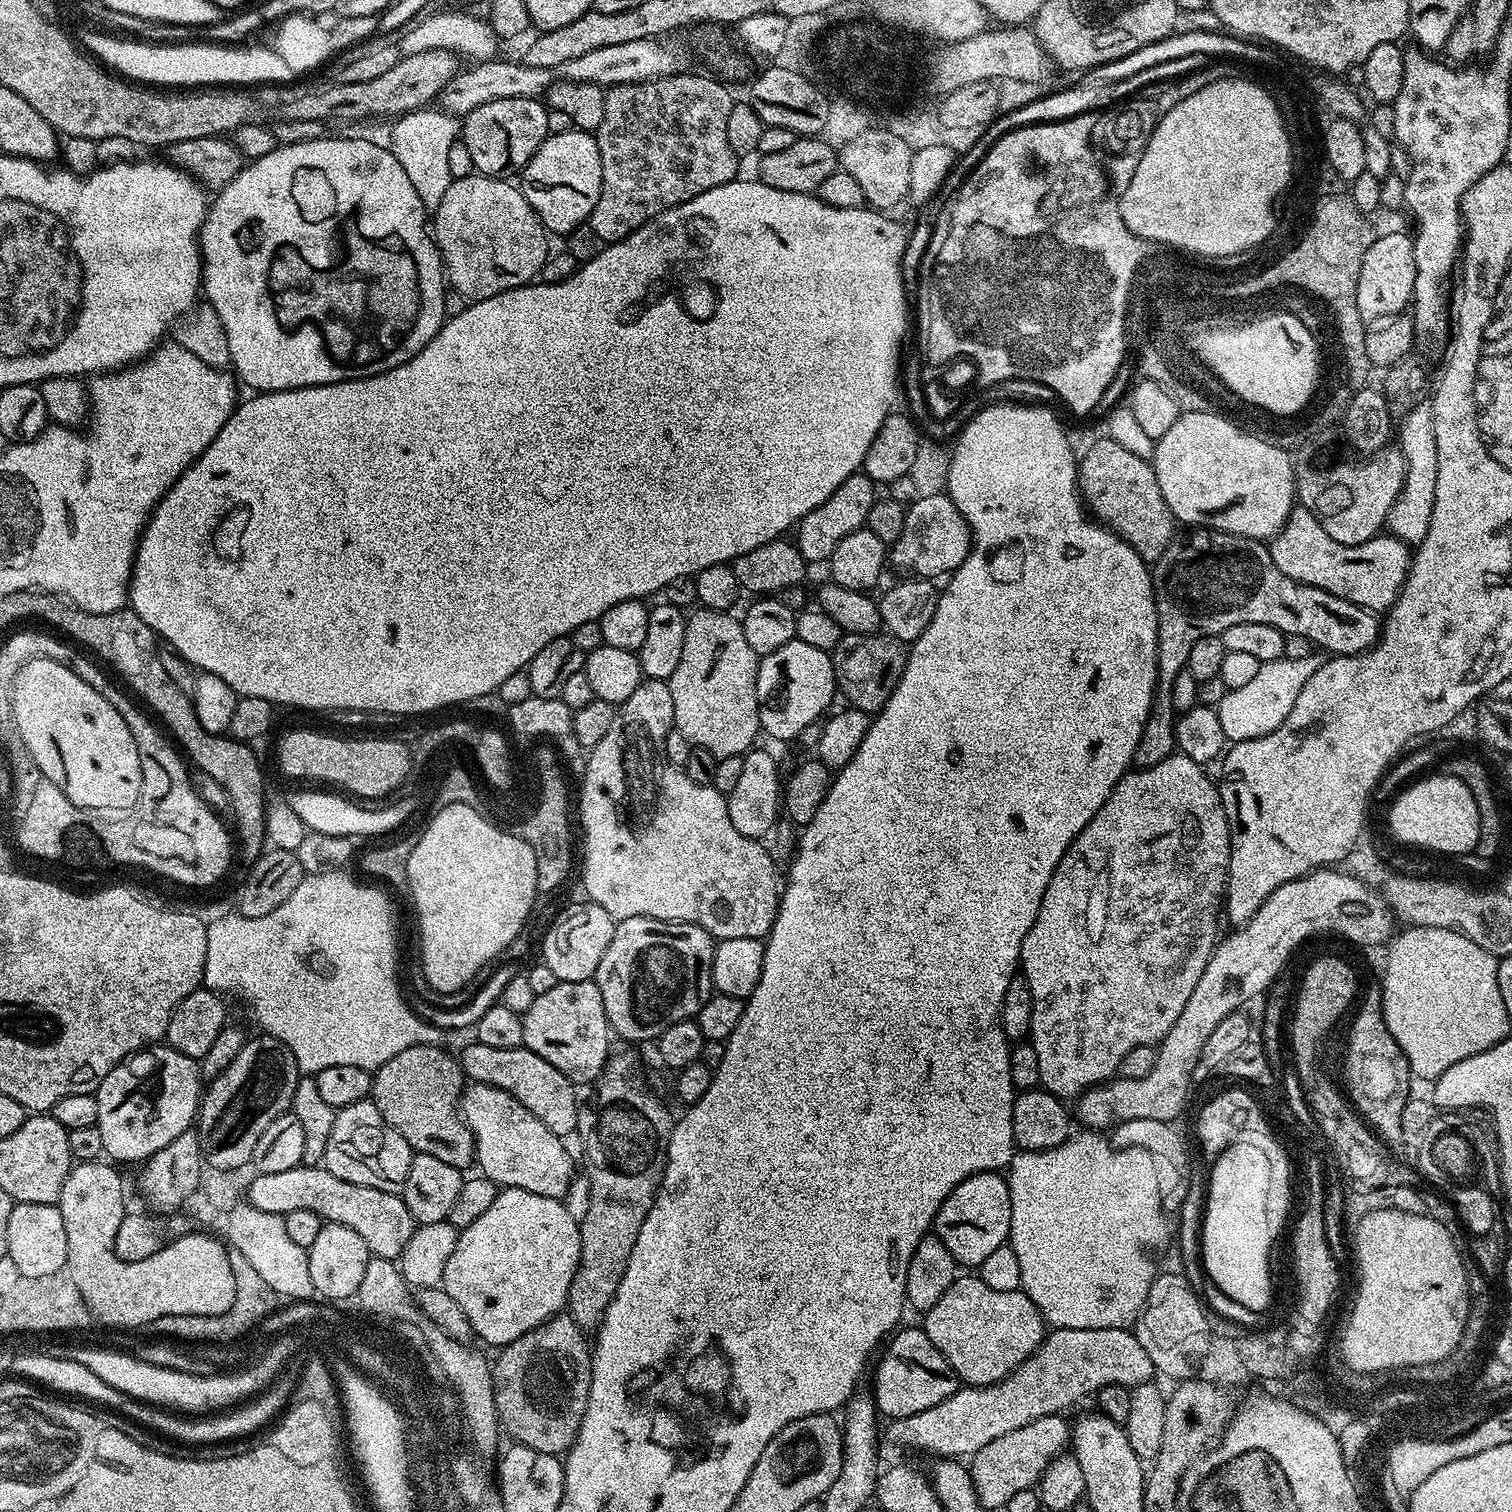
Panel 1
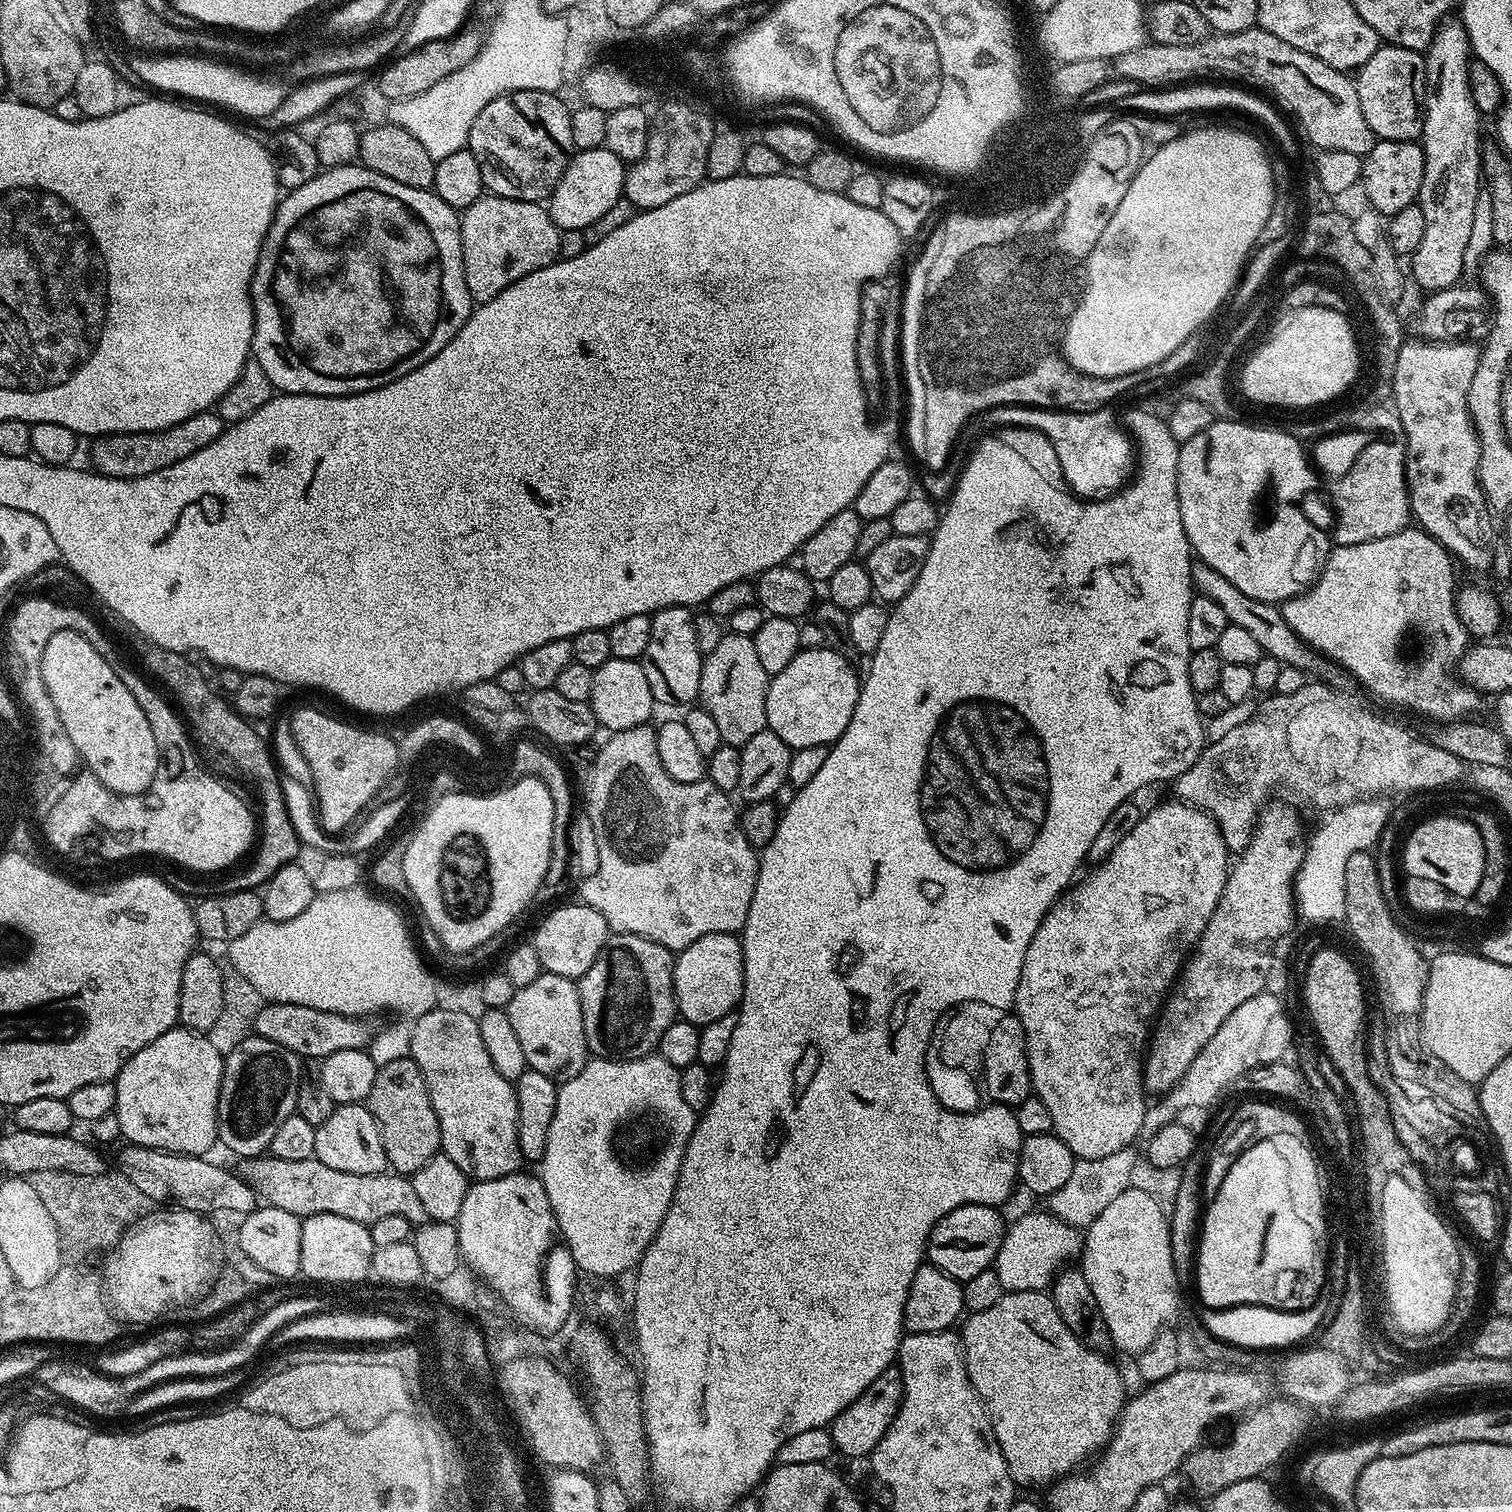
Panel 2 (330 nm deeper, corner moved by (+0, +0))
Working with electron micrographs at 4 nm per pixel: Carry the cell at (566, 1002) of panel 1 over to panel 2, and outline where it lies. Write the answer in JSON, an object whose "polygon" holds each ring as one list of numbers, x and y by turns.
{"polygon":[[543,971,530,986,517,988,506,1011,531,1071,563,1082,577,1076,588,1063,588,1039,582,1022,580,989,575,979]]}

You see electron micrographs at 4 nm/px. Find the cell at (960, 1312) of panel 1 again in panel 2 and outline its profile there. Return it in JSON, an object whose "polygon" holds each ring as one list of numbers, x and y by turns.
{"polygon":[[1047,1291,1005,1292,1002,1298,998,1298,998,1302,994,1302,994,1306,981,1312,971,1313,963,1321,963,1324,964,1329,959,1329,958,1340,962,1345,964,1368,968,1372,968,1381,971,1382,972,1388,984,1406,984,1411,988,1414,988,1422,992,1425,991,1439,996,1440,1002,1450,1002,1458,1006,1462,1013,1485,1020,1487,1021,1484,1024,1488,1032,1488,1035,1484,1051,1485,1060,1477,1075,1473,1083,1465,1080,1463,1088,1455,1091,1457,1103,1449,1104,1445,1108,1443,1108,1437,1111,1436,1112,1429,1116,1427,1119,1414,1126,1403,1124,1380,1120,1377,1119,1370,1110,1361,1104,1360,1108,1358,1105,1358,1101,1353,1093,1352,1081,1340,1074,1338,1074,1334,1070,1334,1066,1322,1062,1322,1062,1314,1058,1314,1051,1295]]}

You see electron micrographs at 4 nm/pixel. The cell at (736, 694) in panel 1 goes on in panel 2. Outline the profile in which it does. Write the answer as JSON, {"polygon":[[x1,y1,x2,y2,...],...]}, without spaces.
{"polygon":[[724,634,718,646,703,657,703,662,699,703,708,711,710,718,714,718,724,743,743,746,754,738,754,734,768,728,766,694,770,677,766,670,762,670,762,662,758,662,754,642,751,636]]}

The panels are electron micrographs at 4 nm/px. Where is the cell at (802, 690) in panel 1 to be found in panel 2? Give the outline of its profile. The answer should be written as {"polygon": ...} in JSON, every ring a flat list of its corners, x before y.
{"polygon":[[832,647,822,648,805,648,794,658,794,662,790,662,790,666,786,666,786,670,782,670,777,676,771,677,768,681,768,693,766,694,766,718,768,719,768,728,774,734,778,734,778,738,782,738,782,742,786,742,788,747,795,750,797,748,805,748,806,746,829,746,836,743,836,740,844,733,846,726,850,722,850,718,854,714,854,706,860,697,861,677,856,677,856,672,852,669,852,664,846,658,847,655,843,651,836,651]]}

